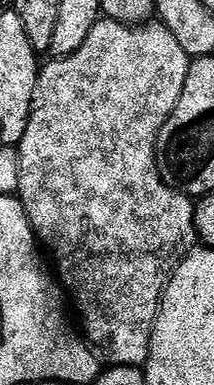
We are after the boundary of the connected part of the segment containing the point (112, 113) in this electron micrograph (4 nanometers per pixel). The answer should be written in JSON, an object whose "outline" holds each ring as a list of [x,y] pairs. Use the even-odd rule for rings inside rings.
{"outline":[[[106,17],[89,33],[85,45],[64,59],[52,58],[51,64],[44,66],[39,73],[35,86],[35,100],[31,106],[29,125],[21,137],[17,148],[19,153],[19,189],[17,198],[23,203],[25,213],[35,231],[36,240],[44,248],[55,254],[55,263],[59,266],[57,279],[60,284],[75,298],[75,307],[79,310],[79,319],[83,322],[82,334],[92,348],[101,352],[102,358],[111,365],[129,365],[143,367],[149,357],[151,335],[155,332],[155,322],[159,316],[159,306],[163,304],[163,293],[171,275],[179,268],[180,261],[196,246],[195,203],[182,191],[171,186],[161,177],[159,166],[155,160],[157,137],[169,121],[177,101],[181,97],[181,89],[185,89],[185,77],[189,73],[191,59],[181,49],[181,45],[173,38],[173,33],[165,29],[158,21],[144,23],[137,27],[128,27],[126,23],[115,23]]]}

